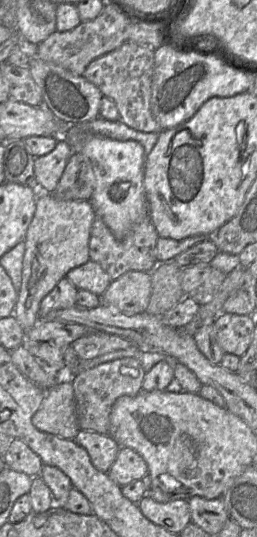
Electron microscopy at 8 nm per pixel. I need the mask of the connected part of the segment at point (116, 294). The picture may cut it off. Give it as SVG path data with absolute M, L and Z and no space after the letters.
M129 271L110 283L102 295L102 303L128 315L144 313L151 293L151 273Z

